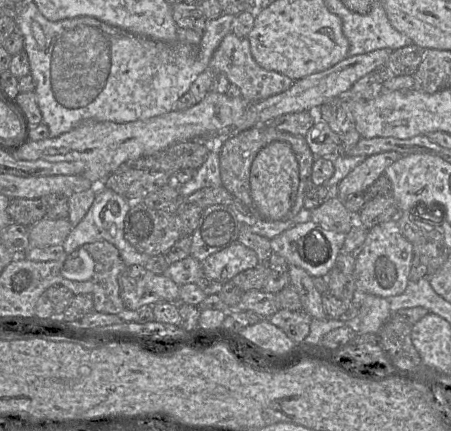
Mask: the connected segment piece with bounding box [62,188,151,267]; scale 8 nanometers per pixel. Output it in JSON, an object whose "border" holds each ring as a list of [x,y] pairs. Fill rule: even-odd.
{"border":[[[105,188],[102,191],[98,191],[88,213],[72,228],[72,231],[63,242],[62,245],[66,254],[71,254],[84,244],[97,241],[108,241],[118,249],[120,257],[126,267],[133,265],[144,267],[151,256],[137,251],[125,238],[124,223],[131,205],[132,203],[129,203],[121,195],[110,189]]]}

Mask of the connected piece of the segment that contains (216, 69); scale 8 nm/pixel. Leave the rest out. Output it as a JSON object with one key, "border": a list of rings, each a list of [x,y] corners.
{"border":[[[232,33],[227,34],[214,51],[207,68],[200,73],[191,84],[190,92],[195,102],[201,102],[210,91],[214,78],[224,74],[229,82],[237,86],[241,97],[248,103],[253,104],[265,100],[271,96],[283,93],[290,89],[293,80],[274,71],[262,68],[251,54],[250,43],[247,38],[238,38]]]}

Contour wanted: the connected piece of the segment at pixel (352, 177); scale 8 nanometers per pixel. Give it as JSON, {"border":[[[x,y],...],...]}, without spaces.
{"border":[[[394,151],[368,156],[337,184],[336,196],[344,202],[349,197],[366,191],[388,166],[401,156],[400,153]]]}

